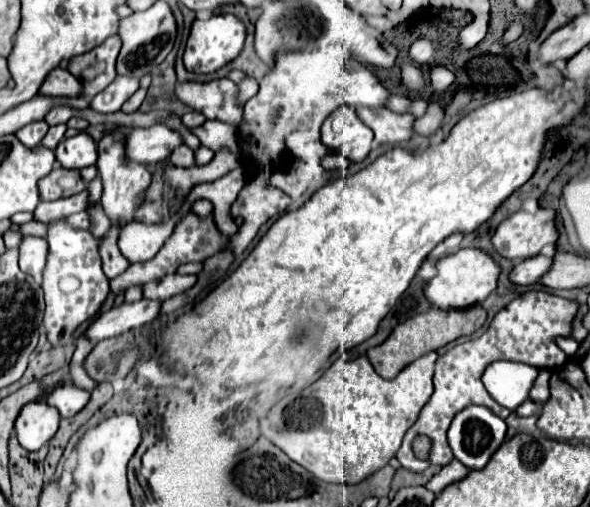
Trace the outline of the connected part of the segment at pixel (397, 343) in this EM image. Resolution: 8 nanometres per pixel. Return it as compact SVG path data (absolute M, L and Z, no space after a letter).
M479 304L475 306L469 306L469 308L461 308L461 310L441 310L441 308L429 308L427 312L423 314L417 314L413 318L407 318L405 322L397 324L391 332L391 336L375 346L375 348L369 348L367 350L367 358L371 360L375 372L387 380L395 378L407 364L411 364L413 360L417 360L419 356L427 354L427 352L433 352L433 350L439 350L443 348L445 344L457 340L459 336L469 336L473 334L475 330L479 330L487 320L487 310L481 308Z

